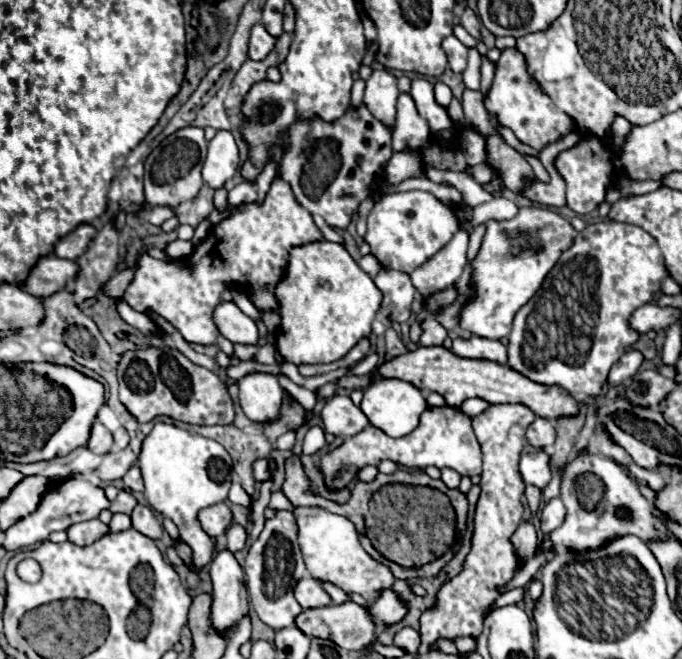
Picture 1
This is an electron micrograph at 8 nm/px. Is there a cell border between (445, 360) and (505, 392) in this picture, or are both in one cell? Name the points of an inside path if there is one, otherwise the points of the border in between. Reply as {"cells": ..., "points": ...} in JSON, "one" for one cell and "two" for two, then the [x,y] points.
{"cells":"one","points":[[463,374]]}

